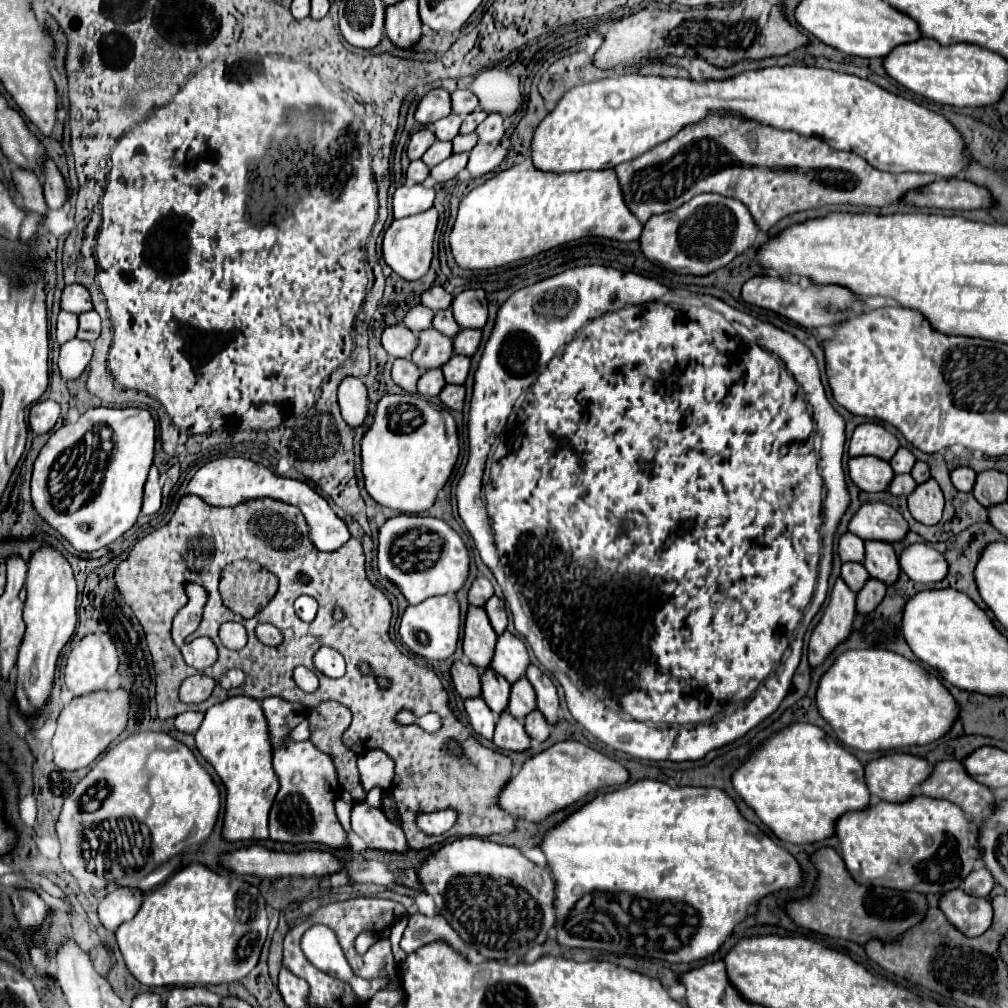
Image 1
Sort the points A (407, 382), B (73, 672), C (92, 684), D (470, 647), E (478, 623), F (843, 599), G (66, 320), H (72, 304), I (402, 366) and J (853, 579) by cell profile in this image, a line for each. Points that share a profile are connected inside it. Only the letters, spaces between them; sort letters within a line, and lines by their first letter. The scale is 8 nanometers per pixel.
A I
B C
D E
F
G
H
J

